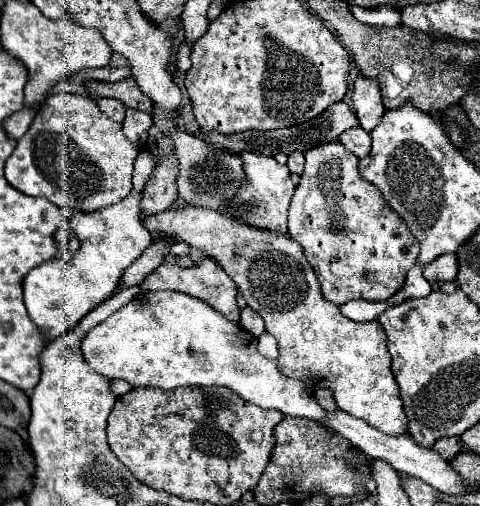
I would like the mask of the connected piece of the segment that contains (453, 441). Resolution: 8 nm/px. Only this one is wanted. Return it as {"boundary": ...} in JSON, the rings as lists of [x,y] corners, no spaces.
{"boundary":[[[446,437],[446,439],[438,439],[438,443],[434,443],[432,447],[434,451],[438,451],[442,455],[442,459],[454,459],[454,455],[458,455],[462,451],[460,439],[458,437]]]}

